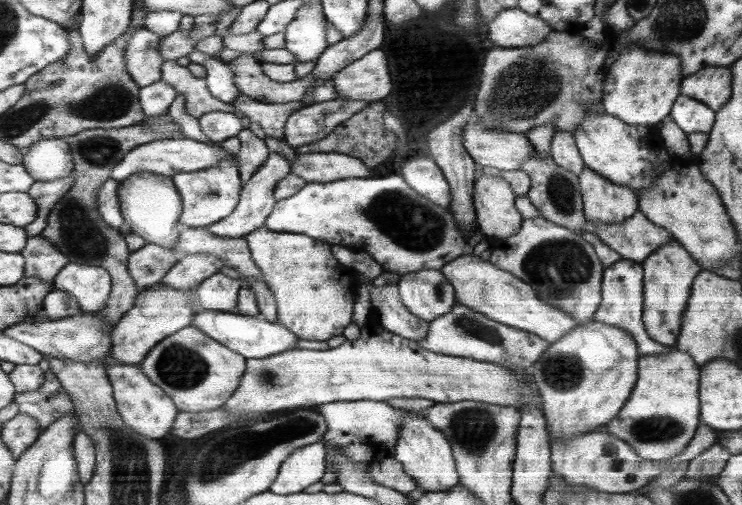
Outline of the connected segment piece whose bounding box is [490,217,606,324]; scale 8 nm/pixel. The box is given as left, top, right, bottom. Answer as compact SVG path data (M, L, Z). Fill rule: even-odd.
M542 217L523 219L523 227L517 234L494 243L490 261L515 274L535 290L540 300L568 312L579 324L594 320L602 302L606 266L599 259L594 245L583 239L582 233L560 227Z

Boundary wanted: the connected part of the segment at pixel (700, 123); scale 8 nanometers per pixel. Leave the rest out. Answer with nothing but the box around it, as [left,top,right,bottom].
[670,94,718,132]

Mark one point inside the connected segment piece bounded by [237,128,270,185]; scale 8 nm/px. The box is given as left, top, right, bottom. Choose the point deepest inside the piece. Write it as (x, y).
(254, 152)

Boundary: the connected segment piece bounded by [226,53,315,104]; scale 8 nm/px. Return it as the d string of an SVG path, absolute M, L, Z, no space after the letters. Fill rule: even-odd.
M250 53L226 62L233 72L238 90L253 99L266 103L280 104L300 100L300 95L315 84L315 74L310 73L292 82L276 82L264 74L262 63Z

